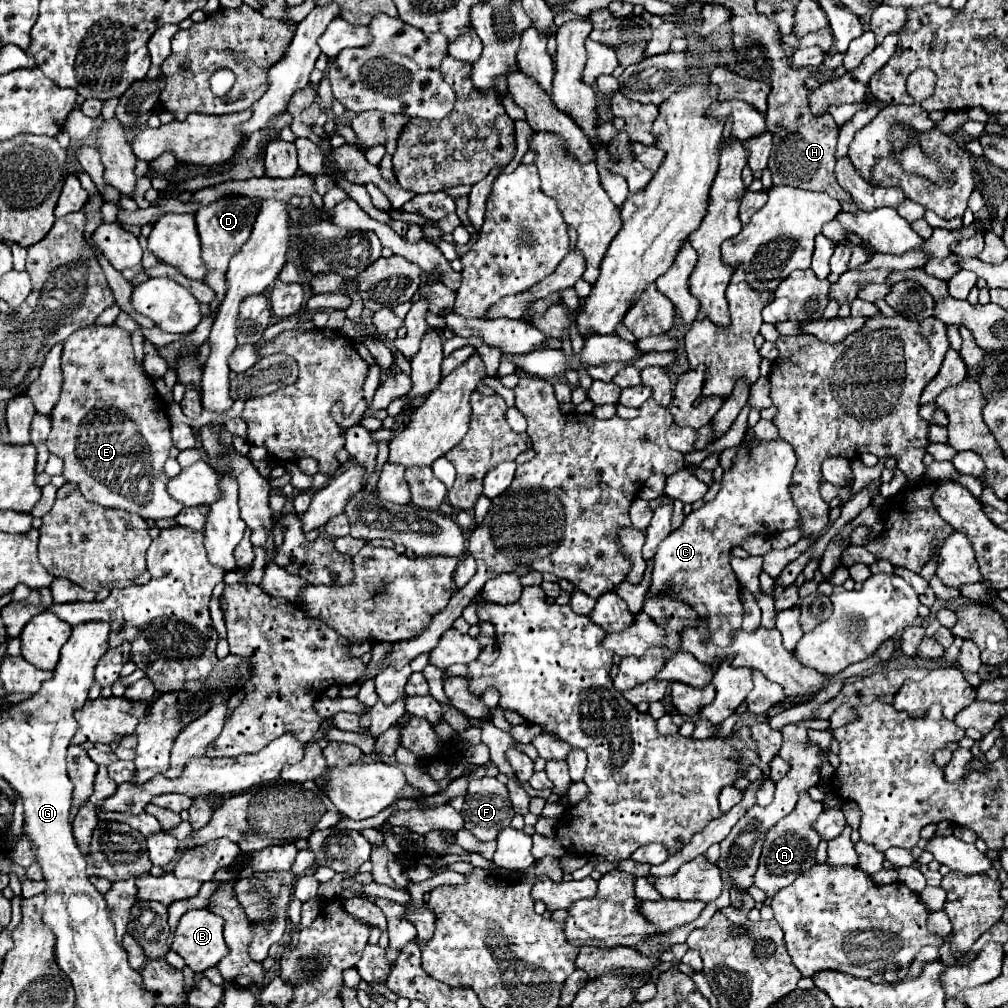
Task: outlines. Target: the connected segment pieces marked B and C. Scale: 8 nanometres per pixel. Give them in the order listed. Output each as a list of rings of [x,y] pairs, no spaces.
[[[189,910],[181,916],[171,944],[185,964],[195,972],[205,972],[227,956],[223,940],[223,920],[209,910]]]
[[[747,426],[745,438],[737,446],[737,454],[731,462],[731,468],[725,470],[721,478],[721,490],[717,492],[715,500],[703,504],[699,510],[693,510],[689,516],[685,516],[683,524],[677,530],[673,530],[671,536],[667,536],[655,552],[653,580],[651,580],[649,592],[651,594],[671,592],[679,600],[693,606],[701,618],[709,620],[709,628],[713,630],[713,642],[721,648],[725,648],[731,642],[731,632],[741,628],[741,620],[743,620],[743,604],[741,604],[741,592],[739,592],[741,586],[727,560],[729,552],[733,546],[739,546],[751,534],[761,534],[769,538],[783,530],[799,526],[799,514],[789,494],[789,484],[791,484],[795,462],[797,462],[797,456],[793,448],[785,444],[785,440],[775,438],[769,442],[761,442],[755,436],[753,428]]]

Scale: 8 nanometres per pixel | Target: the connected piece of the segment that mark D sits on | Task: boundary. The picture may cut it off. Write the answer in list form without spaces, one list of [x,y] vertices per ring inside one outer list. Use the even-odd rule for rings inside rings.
[[[241,194],[221,196],[221,198],[217,198],[215,202],[211,202],[207,206],[199,206],[199,210],[195,212],[197,230],[199,230],[199,236],[201,236],[201,252],[203,252],[203,260],[205,260],[207,268],[209,268],[205,284],[209,284],[217,294],[215,302],[211,304],[213,312],[217,310],[217,304],[225,296],[225,272],[227,272],[229,260],[247,242],[247,238],[251,236],[251,228],[255,224],[257,214],[259,214],[257,198],[241,196]]]

